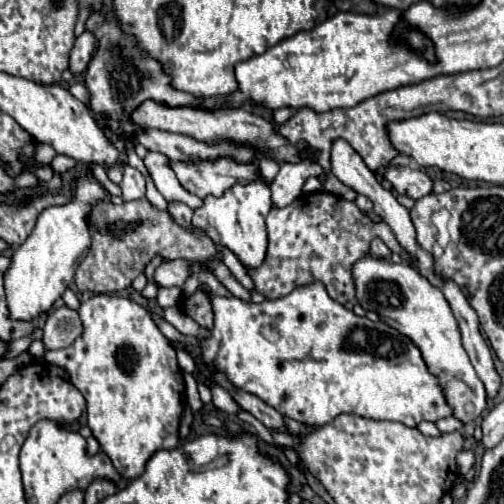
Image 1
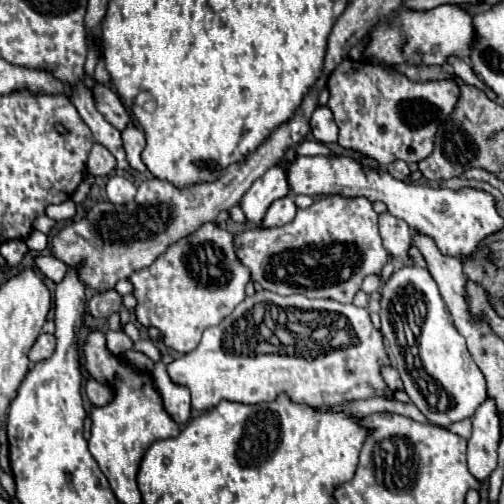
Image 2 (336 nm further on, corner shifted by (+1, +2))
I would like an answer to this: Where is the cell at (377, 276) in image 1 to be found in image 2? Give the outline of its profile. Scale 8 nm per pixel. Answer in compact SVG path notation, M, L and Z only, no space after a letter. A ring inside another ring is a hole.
M400 266L382 284L380 322L406 394L432 424L450 426L470 418L488 398L486 380L474 360L470 360L466 340L462 340L462 334L454 328L438 286L426 268Z

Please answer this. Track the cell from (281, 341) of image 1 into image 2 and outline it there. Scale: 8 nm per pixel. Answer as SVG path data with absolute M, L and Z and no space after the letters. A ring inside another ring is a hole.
M262 290L254 296L246 296L226 320L214 328L208 328L196 350L168 364L168 374L176 384L182 384L190 390L192 406L196 410L214 408L220 400L240 404L274 402L280 394L286 394L296 404L322 408L376 396L392 400L394 394L388 392L380 372L382 366L392 366L392 360L386 352L382 332L374 328L366 308L326 298L310 300L302 294L280 296Z

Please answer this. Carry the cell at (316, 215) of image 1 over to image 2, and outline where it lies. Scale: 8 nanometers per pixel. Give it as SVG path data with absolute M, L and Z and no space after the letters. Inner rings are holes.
M322 196L310 208L298 210L296 218L290 224L276 228L254 226L238 236L234 236L234 250L238 260L250 270L252 280L258 282L264 290L288 296L304 294L308 298L332 298L338 302L352 302L354 294L362 288L362 280L368 274L378 274L386 260L388 252L378 234L378 214L372 210L372 204L364 196Z

